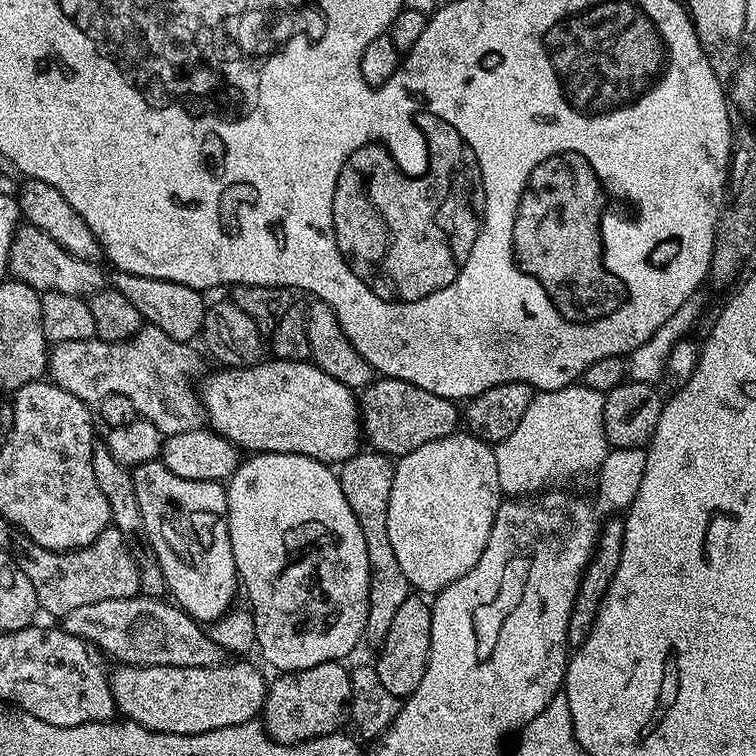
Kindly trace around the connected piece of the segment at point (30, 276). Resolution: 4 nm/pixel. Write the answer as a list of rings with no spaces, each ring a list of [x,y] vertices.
[[[22,226],[17,229],[17,236],[12,240],[12,252],[8,255],[8,270],[13,280],[21,280],[26,286],[37,292],[57,292],[58,294],[74,294],[81,298],[89,298],[106,286],[104,272],[95,260],[78,258],[70,254],[48,232],[40,228]]]

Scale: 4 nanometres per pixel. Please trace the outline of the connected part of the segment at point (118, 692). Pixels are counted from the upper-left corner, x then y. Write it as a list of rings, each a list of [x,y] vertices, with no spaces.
[[[234,662],[230,666],[188,668],[180,666],[154,666],[146,668],[137,664],[120,664],[111,669],[109,684],[117,711],[133,724],[141,725],[152,732],[193,736],[209,733],[210,730],[229,728],[251,723],[264,709],[267,679],[248,662]]]

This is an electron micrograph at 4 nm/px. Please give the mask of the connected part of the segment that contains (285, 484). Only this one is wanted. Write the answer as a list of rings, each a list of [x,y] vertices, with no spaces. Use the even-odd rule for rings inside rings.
[[[265,452],[252,454],[241,463],[231,480],[227,481],[228,489],[228,533],[230,534],[230,550],[234,550],[236,575],[239,583],[248,591],[247,603],[254,618],[256,631],[256,648],[264,655],[264,660],[277,673],[297,672],[310,666],[318,666],[331,660],[343,661],[356,648],[359,640],[365,639],[364,627],[368,617],[368,591],[370,590],[370,558],[366,554],[366,538],[362,538],[362,526],[358,526],[358,518],[354,518],[354,510],[350,510],[350,502],[346,502],[346,494],[342,494],[339,475],[321,460],[311,460],[309,456],[295,456],[285,452]]]

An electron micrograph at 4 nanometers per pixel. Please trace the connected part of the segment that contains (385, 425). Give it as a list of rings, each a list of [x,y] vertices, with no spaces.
[[[373,379],[359,397],[360,426],[367,447],[373,452],[382,452],[385,456],[399,458],[410,454],[410,450],[418,450],[418,446],[426,446],[426,442],[434,442],[434,438],[446,438],[461,427],[462,412],[457,401],[448,400],[438,394],[430,394],[430,390],[422,390],[422,386],[414,386],[405,380]]]

